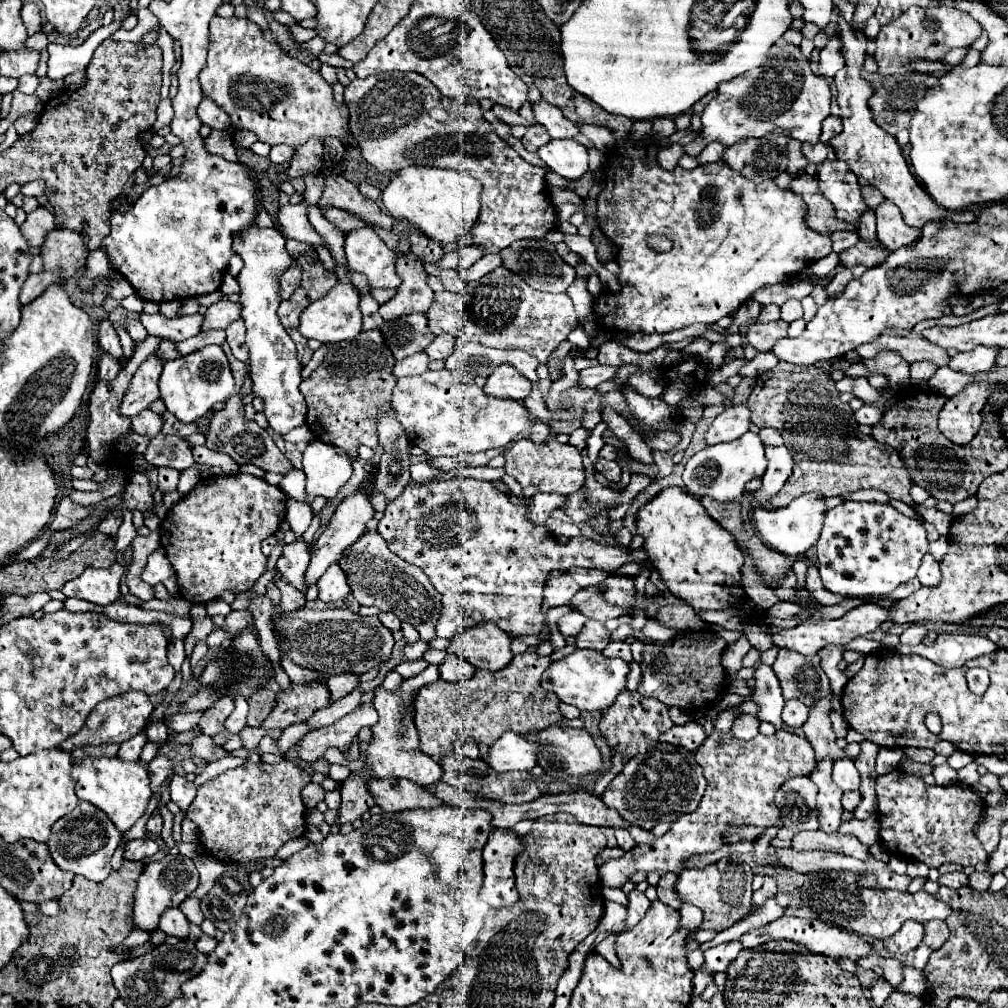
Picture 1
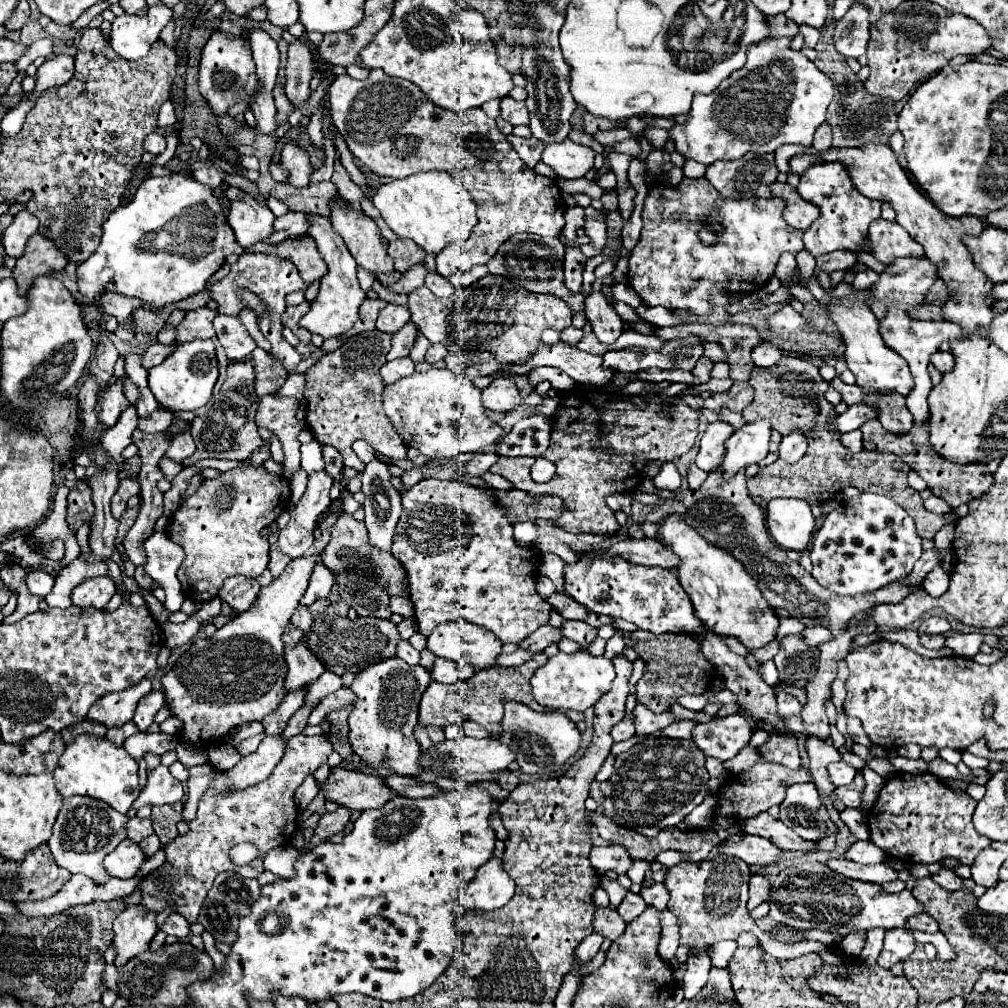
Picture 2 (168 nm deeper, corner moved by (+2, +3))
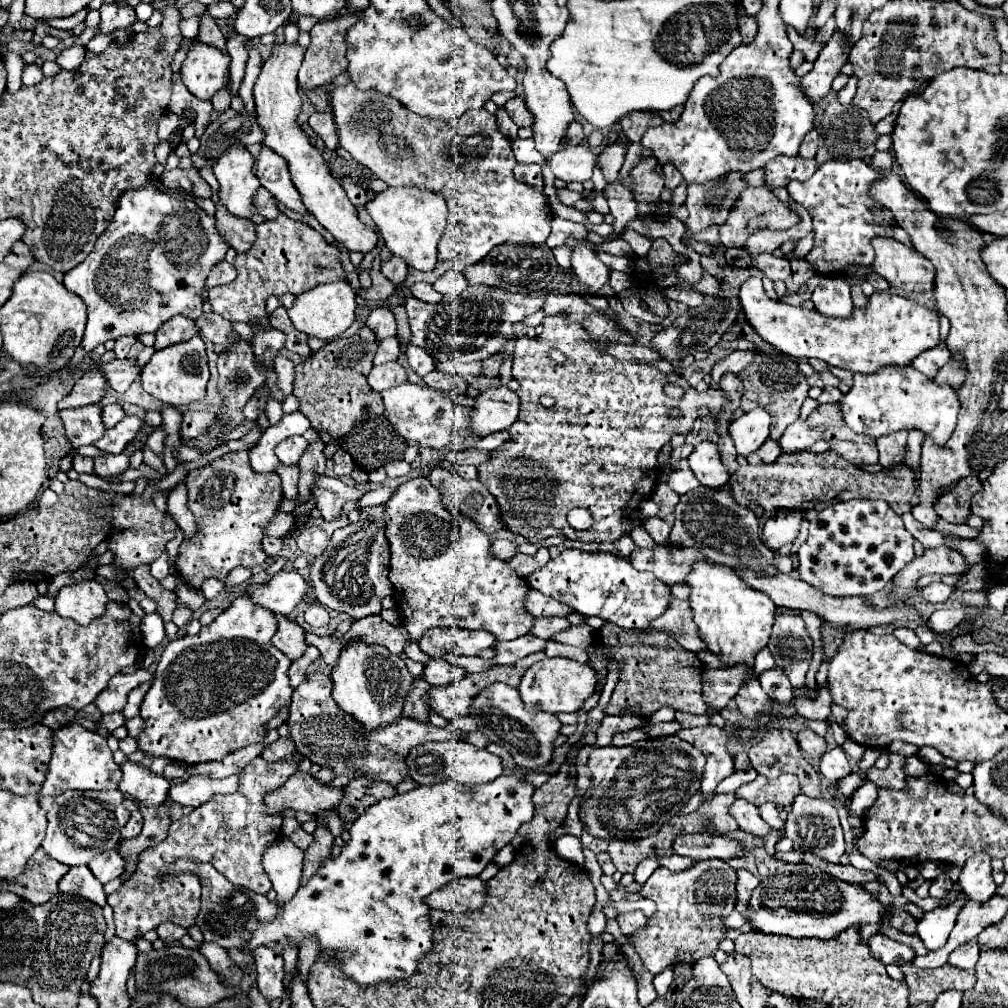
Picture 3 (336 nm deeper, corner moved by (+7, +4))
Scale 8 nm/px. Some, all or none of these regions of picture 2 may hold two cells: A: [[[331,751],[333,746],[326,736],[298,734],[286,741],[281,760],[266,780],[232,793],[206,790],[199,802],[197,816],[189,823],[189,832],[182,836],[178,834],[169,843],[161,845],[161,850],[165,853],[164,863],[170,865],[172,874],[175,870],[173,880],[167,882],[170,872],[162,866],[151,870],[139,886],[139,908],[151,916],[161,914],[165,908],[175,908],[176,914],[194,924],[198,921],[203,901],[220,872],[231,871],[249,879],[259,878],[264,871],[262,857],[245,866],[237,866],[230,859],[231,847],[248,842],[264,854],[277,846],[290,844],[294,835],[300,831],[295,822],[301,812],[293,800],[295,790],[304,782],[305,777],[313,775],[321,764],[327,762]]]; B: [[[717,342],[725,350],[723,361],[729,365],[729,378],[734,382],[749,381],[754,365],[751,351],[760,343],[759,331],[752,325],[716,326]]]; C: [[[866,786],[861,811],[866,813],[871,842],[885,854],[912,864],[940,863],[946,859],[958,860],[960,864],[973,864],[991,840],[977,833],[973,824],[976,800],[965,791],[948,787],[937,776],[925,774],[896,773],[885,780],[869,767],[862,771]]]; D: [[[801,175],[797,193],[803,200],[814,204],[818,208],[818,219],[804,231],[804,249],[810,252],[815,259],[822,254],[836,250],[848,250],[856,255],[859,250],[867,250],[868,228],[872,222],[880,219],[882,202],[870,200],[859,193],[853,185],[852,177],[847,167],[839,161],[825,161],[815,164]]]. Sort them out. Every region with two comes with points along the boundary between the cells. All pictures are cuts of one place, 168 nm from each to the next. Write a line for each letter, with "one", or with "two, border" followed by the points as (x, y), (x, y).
A: one
B: one
C: two, border (886, 780), (878, 792), (876, 800), (865, 812)
D: one

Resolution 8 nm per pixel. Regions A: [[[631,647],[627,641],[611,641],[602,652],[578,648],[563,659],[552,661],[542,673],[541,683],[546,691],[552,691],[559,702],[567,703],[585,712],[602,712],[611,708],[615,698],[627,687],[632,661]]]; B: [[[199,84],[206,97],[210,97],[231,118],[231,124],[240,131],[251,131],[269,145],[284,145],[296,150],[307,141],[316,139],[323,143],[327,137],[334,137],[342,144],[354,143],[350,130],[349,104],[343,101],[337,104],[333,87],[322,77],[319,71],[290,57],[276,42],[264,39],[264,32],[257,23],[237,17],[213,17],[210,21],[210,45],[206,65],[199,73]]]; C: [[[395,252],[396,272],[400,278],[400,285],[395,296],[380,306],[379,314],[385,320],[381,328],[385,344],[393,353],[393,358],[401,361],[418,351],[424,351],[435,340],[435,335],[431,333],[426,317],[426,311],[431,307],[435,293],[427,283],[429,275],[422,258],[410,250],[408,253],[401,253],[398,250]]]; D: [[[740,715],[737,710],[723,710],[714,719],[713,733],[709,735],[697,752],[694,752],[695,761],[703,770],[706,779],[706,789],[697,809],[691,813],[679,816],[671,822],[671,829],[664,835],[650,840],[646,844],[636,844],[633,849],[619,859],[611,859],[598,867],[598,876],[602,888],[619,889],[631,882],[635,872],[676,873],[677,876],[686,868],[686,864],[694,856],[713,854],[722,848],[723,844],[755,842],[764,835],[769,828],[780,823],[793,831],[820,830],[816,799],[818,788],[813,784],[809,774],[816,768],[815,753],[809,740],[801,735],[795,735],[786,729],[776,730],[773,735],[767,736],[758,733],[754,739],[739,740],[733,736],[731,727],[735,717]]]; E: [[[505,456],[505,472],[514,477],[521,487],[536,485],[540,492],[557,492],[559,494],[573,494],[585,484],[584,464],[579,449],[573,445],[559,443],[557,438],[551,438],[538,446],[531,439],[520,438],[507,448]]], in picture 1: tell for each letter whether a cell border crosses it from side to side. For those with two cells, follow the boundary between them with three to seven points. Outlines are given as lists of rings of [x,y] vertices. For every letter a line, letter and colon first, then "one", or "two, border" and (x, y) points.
A: two, border (602, 651), (607, 656), (622, 658), (628, 664)
B: one
C: two, border (425, 313), (422, 311), (410, 312), (385, 322)
D: two, border (808, 776), (806, 774), (790, 776), (774, 792), (773, 801), (779, 812), (781, 822)
E: one

